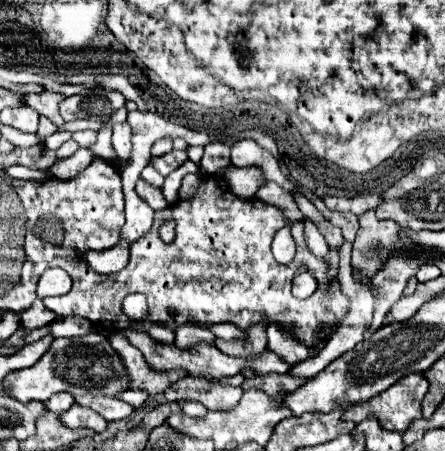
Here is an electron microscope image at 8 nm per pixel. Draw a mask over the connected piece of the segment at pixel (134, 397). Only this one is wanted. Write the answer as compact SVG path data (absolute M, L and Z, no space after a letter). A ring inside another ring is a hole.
M127 390L117 394L116 397L134 406L135 409L139 408L144 404L148 398L148 394L145 391L140 390Z

